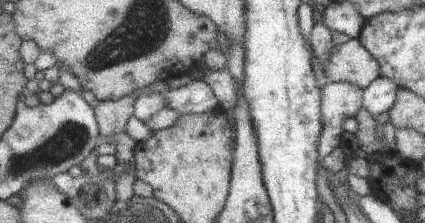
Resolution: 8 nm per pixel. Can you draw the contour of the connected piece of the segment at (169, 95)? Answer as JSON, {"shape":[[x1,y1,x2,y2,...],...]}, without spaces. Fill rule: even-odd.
{"shape":[[193,79,192,83,178,89,170,89,166,94,166,109,181,114,208,113,220,107,220,101,212,88,204,80]]}

